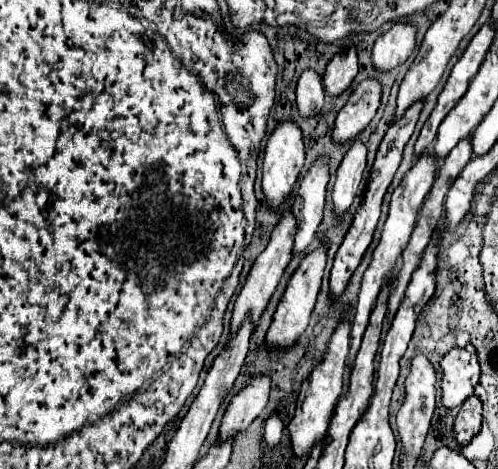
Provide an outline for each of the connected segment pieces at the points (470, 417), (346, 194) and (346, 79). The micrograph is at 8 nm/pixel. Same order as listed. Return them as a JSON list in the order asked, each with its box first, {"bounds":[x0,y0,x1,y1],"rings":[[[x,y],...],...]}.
[{"bounds":[454,396,482,446],"rings":[[[470,396],[456,420],[454,420],[454,438],[460,446],[466,446],[470,444],[470,440],[480,432],[480,426],[482,426],[482,402],[478,400],[478,396]]]},{"bounds":[332,140,366,214],"rings":[[[354,140],[338,168],[338,176],[334,184],[332,198],[334,198],[334,208],[338,214],[344,214],[350,208],[356,196],[358,184],[362,180],[364,168],[366,168],[366,144],[360,140]]]},{"bounds":[324,46,358,96],"rings":[[[350,46],[340,54],[334,54],[334,58],[328,62],[326,72],[324,72],[324,88],[328,94],[338,96],[344,92],[354,76],[358,74],[358,58],[356,58],[356,48]]]}]

